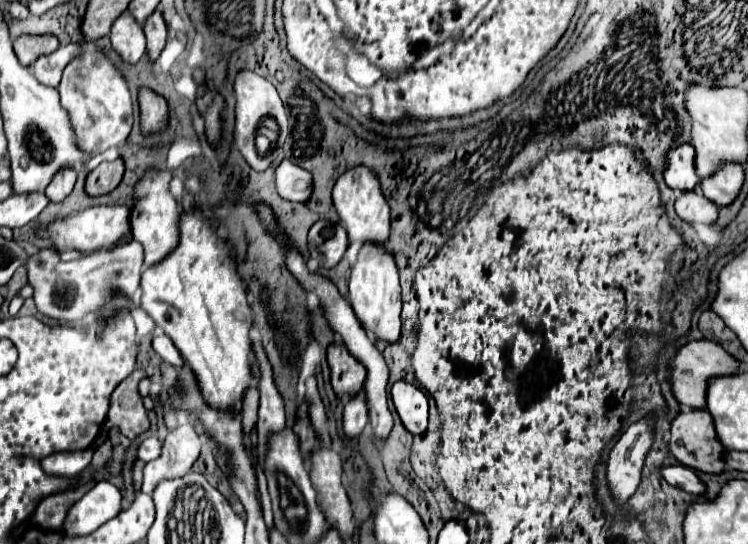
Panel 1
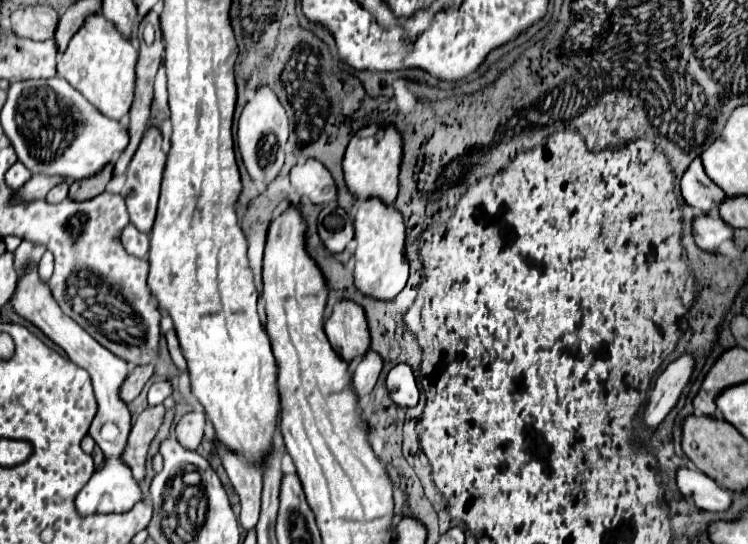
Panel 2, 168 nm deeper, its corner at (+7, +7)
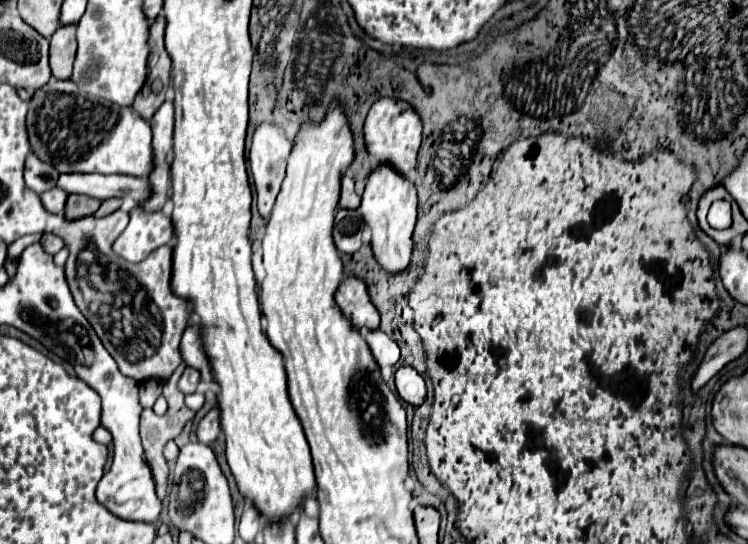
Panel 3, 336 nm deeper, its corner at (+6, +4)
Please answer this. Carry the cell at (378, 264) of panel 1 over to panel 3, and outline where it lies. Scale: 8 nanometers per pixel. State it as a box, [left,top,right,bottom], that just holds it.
[359,165,417,275]

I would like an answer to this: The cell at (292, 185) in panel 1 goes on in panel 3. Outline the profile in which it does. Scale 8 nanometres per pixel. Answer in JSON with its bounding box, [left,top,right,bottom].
[339,173,361,209]

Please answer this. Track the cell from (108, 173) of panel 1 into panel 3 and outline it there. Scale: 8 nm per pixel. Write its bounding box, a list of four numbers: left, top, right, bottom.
[65,195,101,219]

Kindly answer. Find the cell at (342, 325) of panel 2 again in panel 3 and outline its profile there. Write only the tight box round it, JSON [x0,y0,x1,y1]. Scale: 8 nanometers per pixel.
[335,277,379,331]

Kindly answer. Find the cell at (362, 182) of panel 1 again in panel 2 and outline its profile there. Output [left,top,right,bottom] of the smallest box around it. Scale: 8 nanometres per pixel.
[344,124,402,204]

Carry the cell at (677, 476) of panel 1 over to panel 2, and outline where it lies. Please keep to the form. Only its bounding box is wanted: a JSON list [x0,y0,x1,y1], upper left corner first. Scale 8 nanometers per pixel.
[676,468,732,512]

